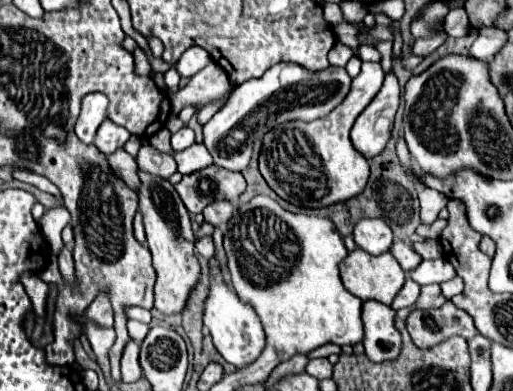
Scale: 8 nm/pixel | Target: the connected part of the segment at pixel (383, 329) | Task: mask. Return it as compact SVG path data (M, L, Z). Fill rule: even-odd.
M364 301L362 325L364 325L364 349L374 363L392 361L400 353L400 333L394 327L394 315L390 307L378 301Z

